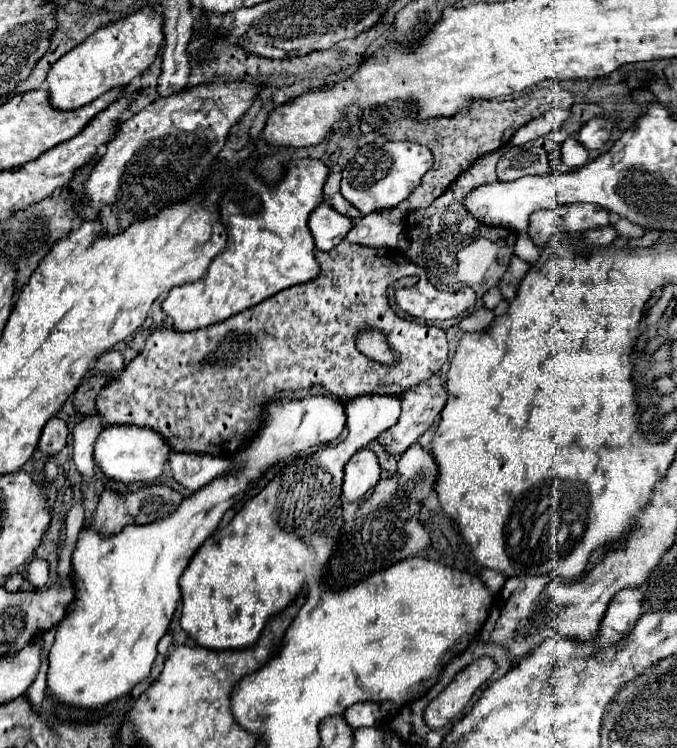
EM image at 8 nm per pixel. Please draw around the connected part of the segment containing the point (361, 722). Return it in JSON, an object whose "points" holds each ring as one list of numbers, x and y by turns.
{"points":[[371,701,371,703,355,703,343,713,343,717,355,729,359,729,359,727,375,727,375,725,379,725,383,721,381,705,375,703,375,701]]}

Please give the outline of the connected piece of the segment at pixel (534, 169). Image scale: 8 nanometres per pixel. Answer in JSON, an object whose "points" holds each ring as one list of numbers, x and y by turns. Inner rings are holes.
{"points":[[509,147,497,163,499,181,513,181,525,175,547,175,551,171,547,151,543,147]]}

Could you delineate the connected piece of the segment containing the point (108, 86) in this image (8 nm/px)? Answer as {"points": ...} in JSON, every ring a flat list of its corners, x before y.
{"points":[[145,7,125,19,119,19,95,31,87,41,77,45,73,51,65,53,49,69,47,91,51,107,59,111,79,109,115,87,127,87,133,77,145,73,155,61,161,39,163,17,153,7]]}

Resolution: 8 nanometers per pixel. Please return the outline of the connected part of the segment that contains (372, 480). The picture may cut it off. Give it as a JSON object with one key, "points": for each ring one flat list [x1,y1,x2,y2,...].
{"points":[[371,449,357,451,349,463,345,465,345,483,343,483,343,497,347,501,357,501,363,497,371,487,379,481,379,459,377,453]]}

